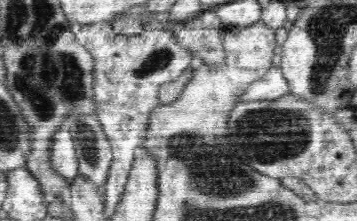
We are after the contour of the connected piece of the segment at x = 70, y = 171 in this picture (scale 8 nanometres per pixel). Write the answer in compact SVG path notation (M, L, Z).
M66 128L56 130L52 136L52 145L49 149L49 162L52 170L60 178L71 183L77 173L77 157L75 156L74 140Z

